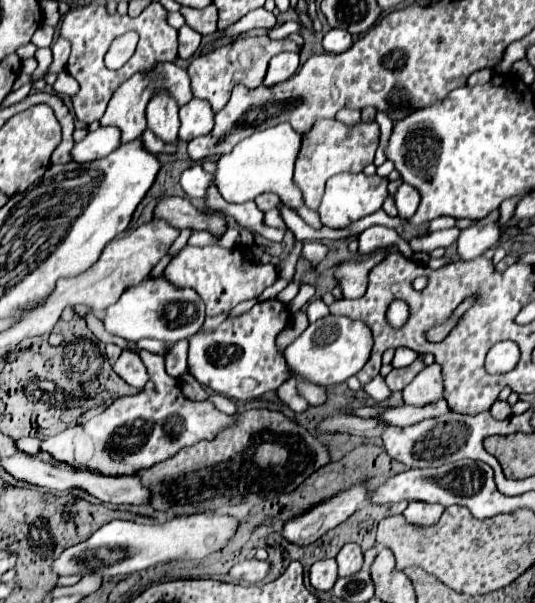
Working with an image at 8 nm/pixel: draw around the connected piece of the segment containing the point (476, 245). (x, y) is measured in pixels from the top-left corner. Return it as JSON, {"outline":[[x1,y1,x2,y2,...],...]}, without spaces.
{"outline":[[492,211,488,217,472,223,468,229,460,231,458,255,460,259,476,259,486,249,494,247,500,239,500,223,496,221,500,211]]}

